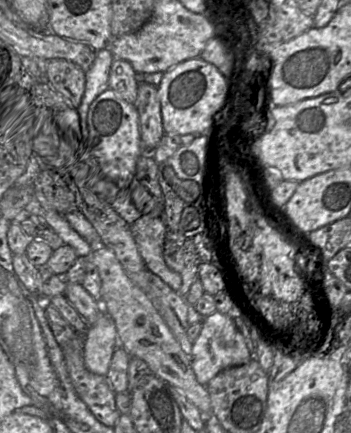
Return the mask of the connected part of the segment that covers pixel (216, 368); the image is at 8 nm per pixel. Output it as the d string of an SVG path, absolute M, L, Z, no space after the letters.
M215 311L204 317L202 329L192 344L191 362L197 381L206 386L207 383L224 369L248 363L251 360L244 338L230 315Z

